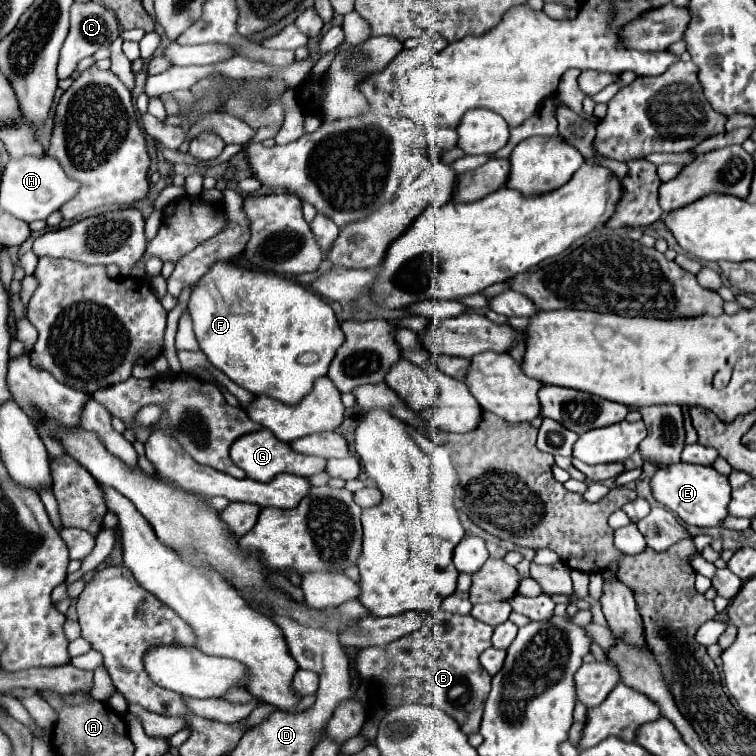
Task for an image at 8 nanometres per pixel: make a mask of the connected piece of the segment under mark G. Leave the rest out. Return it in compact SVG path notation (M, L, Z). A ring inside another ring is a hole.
M260 428L258 432L250 432L250 434L240 436L240 440L236 440L230 446L230 458L238 468L242 468L248 474L248 478L258 480L258 482L268 482L268 480L272 480L274 476L278 476L282 472L310 478L310 476L314 476L318 472L324 472L324 468L326 468L324 458L306 456L306 454L300 454L300 452L292 450L290 444L280 442L278 438L274 438L274 434L268 428Z

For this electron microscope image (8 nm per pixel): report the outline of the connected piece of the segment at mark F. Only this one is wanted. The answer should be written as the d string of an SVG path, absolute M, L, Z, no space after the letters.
M228 262L214 264L206 278L192 290L188 308L200 348L214 368L222 370L232 382L248 392L256 396L264 394L290 406L312 390L316 378L326 376L336 350L344 344L344 332L340 330L340 320L332 306L312 290L272 272L254 272Z

